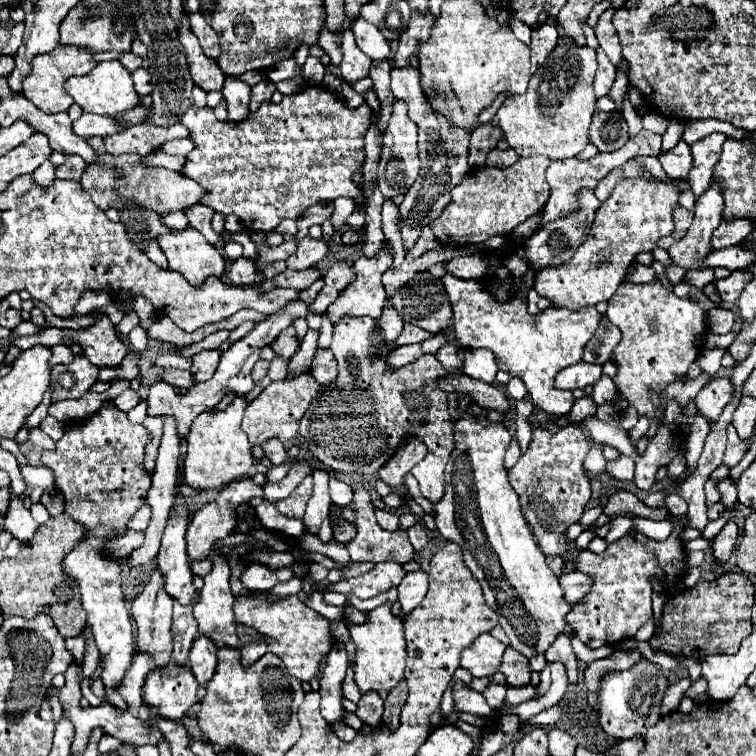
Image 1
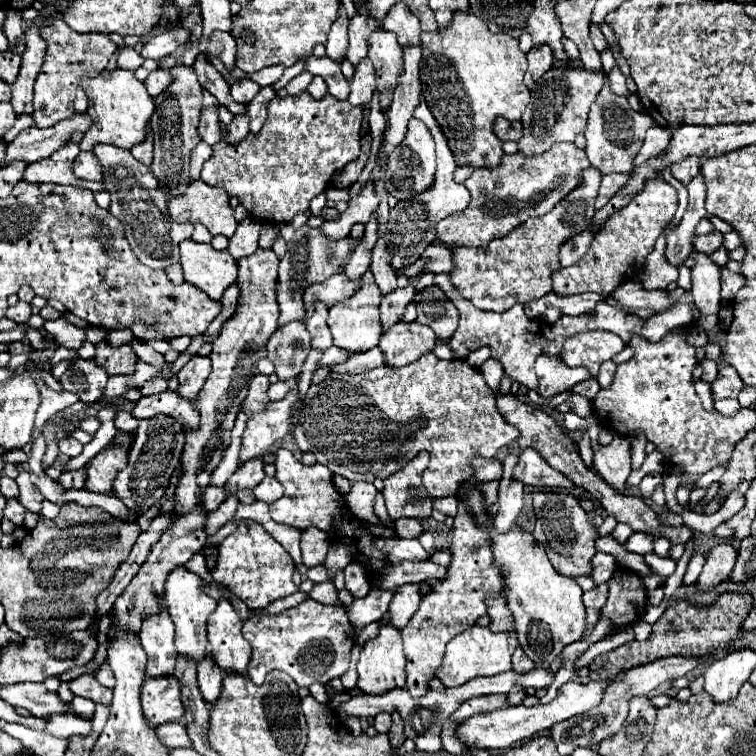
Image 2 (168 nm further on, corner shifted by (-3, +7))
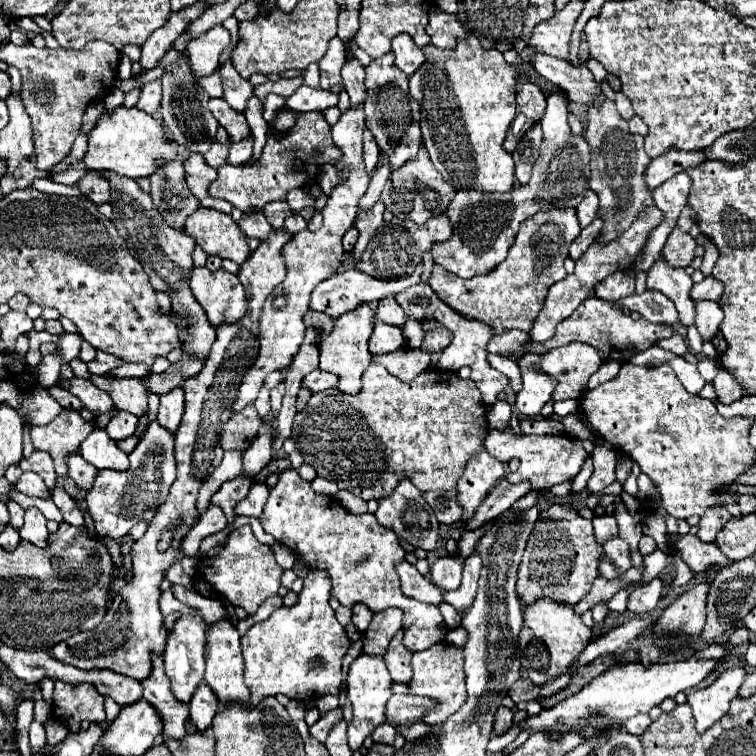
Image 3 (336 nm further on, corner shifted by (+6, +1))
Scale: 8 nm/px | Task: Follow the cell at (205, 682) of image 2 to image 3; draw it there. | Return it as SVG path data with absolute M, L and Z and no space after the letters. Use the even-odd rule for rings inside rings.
M202 681L200 687L194 691L188 707L190 707L192 723L198 727L198 731L204 731L212 725L212 719L220 709L220 701L214 695L214 691Z

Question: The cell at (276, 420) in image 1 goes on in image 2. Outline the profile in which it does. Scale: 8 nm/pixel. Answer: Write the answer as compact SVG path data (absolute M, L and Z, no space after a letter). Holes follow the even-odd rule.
M297 389L289 391L287 397L281 401L271 401L267 405L267 411L249 417L243 433L239 463L267 455L271 451L269 447L273 447L279 439L287 437L287 433L291 431L291 409L295 403Z

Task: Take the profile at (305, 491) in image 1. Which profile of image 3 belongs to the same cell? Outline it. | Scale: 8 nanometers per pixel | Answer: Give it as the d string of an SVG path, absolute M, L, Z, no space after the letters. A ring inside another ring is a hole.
M286 469L280 473L278 483L270 487L270 497L260 515L260 523L268 535L290 547L304 563L330 573L332 595L340 605L352 607L354 603L364 603L372 611L400 607L404 611L404 641L410 651L424 651L444 639L440 609L402 595L394 567L404 559L404 549L400 547L396 533L382 527L374 515L348 513L336 497L314 493L310 481L302 479L296 469Z

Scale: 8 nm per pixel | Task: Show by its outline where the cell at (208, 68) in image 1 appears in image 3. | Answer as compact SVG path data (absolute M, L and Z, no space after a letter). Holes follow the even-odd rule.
M210 99L208 107L212 111L212 115L218 119L218 123L228 131L228 137L232 141L244 139L246 135L250 135L250 127L244 119L244 115L240 111L234 111L224 99Z

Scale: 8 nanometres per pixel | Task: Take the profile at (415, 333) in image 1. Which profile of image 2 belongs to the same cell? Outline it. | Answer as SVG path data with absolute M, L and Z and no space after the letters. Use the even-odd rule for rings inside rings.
M397 323L387 333L383 333L379 349L383 353L385 365L403 367L417 361L423 353L433 351L437 337L431 327L413 323Z

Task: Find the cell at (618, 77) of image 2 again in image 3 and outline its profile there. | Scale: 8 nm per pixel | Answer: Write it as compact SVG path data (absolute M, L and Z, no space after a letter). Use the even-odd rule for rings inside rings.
M616 91L616 107L618 107L618 113L620 113L624 119L630 119L630 117L634 115L632 103L630 103L630 99L628 99L622 91Z

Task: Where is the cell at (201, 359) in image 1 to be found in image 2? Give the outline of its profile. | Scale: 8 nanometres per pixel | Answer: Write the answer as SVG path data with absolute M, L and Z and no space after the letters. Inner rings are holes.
M191 357L191 361L177 373L179 397L183 397L185 401L193 401L201 391L203 383L207 381L209 373L211 373L209 357Z

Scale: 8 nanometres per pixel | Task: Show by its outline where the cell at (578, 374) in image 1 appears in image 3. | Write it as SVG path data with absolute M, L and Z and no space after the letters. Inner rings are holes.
M524 353L518 361L524 379L524 389L516 395L516 407L526 417L538 415L540 409L552 399L552 393L556 389L556 379L536 369L540 359L542 355L538 353Z

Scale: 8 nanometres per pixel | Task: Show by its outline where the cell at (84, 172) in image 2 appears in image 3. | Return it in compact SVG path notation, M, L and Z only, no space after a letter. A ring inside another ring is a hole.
M88 169L84 177L78 181L78 187L84 193L84 197L94 203L104 203L110 199L110 185L104 177L98 175L98 171Z

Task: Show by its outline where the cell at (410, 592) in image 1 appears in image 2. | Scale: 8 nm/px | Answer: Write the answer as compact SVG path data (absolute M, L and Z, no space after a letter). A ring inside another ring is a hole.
M419 585L399 587L389 605L389 623L397 629L403 629L409 623L409 617L419 609L419 603L421 603Z

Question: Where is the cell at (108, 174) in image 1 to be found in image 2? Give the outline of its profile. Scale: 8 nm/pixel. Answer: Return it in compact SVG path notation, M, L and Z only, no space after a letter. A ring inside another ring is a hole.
M191 181L191 185L187 187L187 193L181 197L173 197L169 189L165 189L169 193L169 215L173 221L177 223L203 223L211 235L225 235L227 239L233 237L235 229L237 229L237 221L233 217L233 209L229 205L229 195L219 189L219 187L209 187L203 181Z

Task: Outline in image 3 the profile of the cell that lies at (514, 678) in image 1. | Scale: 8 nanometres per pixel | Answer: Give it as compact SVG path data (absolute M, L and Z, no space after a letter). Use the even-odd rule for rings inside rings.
M500 707L496 711L496 721L494 721L494 731L498 735L502 735L510 725L512 725L512 719L514 719L514 713L508 709L508 707Z

